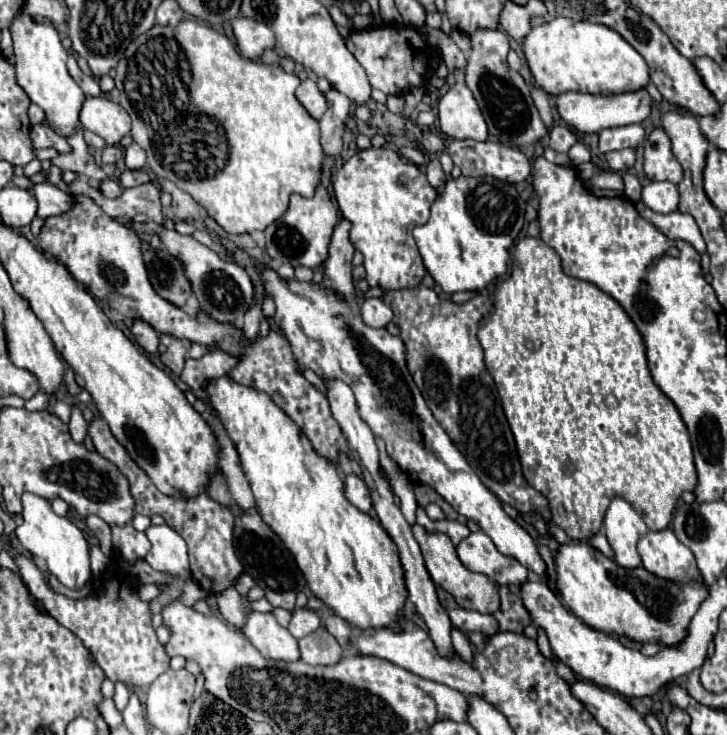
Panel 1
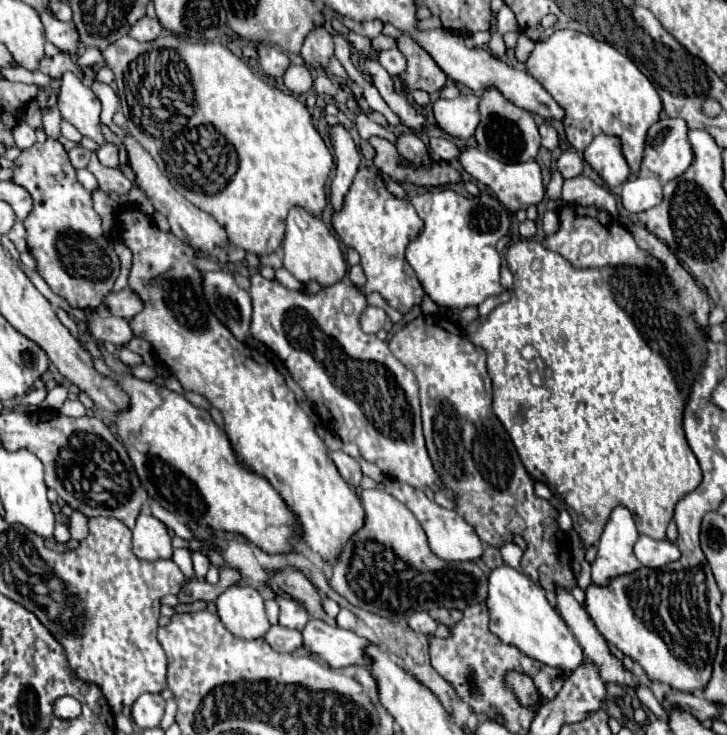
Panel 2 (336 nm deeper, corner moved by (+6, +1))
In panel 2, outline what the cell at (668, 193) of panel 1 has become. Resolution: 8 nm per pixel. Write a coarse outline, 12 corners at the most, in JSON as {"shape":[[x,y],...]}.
{"shape":[[629,179],[621,203],[643,213],[661,203],[657,179]]}

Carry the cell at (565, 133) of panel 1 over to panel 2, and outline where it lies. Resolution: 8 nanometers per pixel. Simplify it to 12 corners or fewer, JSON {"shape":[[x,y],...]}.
{"shape":[[549,123],[539,127],[541,145],[553,151],[559,147],[559,135]]}

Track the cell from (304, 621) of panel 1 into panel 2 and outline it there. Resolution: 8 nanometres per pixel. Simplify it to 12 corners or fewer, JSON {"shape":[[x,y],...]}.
{"shape":[[277,597],[279,625],[303,631],[307,609],[285,597]]}

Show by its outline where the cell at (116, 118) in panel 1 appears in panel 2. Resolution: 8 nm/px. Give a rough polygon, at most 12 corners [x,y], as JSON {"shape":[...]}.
{"shape":[[71,71],[63,75],[57,109],[85,137],[105,141],[101,101]]}

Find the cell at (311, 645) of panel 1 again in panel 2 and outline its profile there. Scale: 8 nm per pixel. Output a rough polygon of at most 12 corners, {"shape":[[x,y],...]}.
{"shape":[[273,625],[265,641],[279,653],[303,647],[301,631]]}

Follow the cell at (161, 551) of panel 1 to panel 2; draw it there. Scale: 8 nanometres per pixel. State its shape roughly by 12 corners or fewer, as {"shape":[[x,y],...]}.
{"shape":[[139,515],[133,553],[143,561],[171,559],[167,527]]}

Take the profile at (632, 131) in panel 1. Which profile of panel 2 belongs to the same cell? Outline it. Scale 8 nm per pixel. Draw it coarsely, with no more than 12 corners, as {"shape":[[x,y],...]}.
{"shape":[[597,135],[583,159],[609,189],[631,173],[621,153],[621,139]]}

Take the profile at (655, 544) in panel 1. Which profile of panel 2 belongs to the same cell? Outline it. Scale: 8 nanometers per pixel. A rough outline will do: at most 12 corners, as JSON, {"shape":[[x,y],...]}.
{"shape":[[639,535],[635,555],[645,567],[663,567],[681,557],[669,539]]}

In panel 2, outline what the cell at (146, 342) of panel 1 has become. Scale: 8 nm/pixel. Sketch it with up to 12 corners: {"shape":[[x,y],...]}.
{"shape":[[95,317],[89,333],[97,341],[127,345],[133,339],[123,317]]}

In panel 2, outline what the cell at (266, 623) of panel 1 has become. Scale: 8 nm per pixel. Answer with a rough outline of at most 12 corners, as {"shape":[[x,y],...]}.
{"shape":[[233,585],[215,605],[235,637],[253,641],[271,629],[265,601]]}

